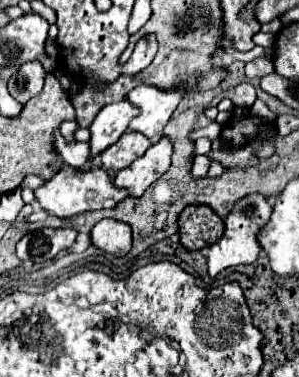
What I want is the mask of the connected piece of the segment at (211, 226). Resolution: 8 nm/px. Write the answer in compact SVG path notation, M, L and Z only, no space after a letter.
M187 205L179 217L181 243L189 251L213 245L223 231L223 219L209 205Z

